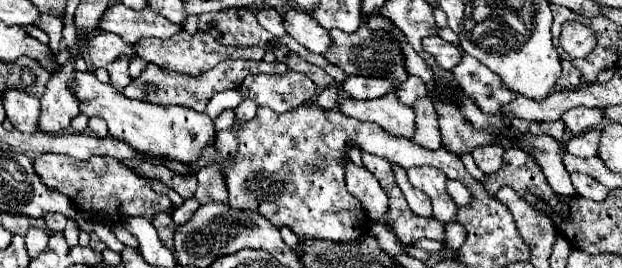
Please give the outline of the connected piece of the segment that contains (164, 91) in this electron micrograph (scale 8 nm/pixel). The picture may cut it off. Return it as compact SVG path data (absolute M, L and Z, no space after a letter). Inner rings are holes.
M225 60L221 64L217 64L213 70L205 72L203 76L183 76L179 72L167 72L165 68L159 68L155 64L149 64L147 70L131 80L131 84L123 90L123 94L127 98L133 98L133 100L143 100L143 102L151 102L151 104L161 104L161 106L185 106L185 108L191 108L191 110L197 110L197 112L205 112L205 106L209 102L209 98L215 94L215 92L221 92L221 90L229 90L229 88L239 88L243 78L247 74L261 74L261 72L267 72L267 74L283 74L287 72L287 66L281 64L281 62L273 62L273 64L267 64L267 62L251 62L251 60Z

